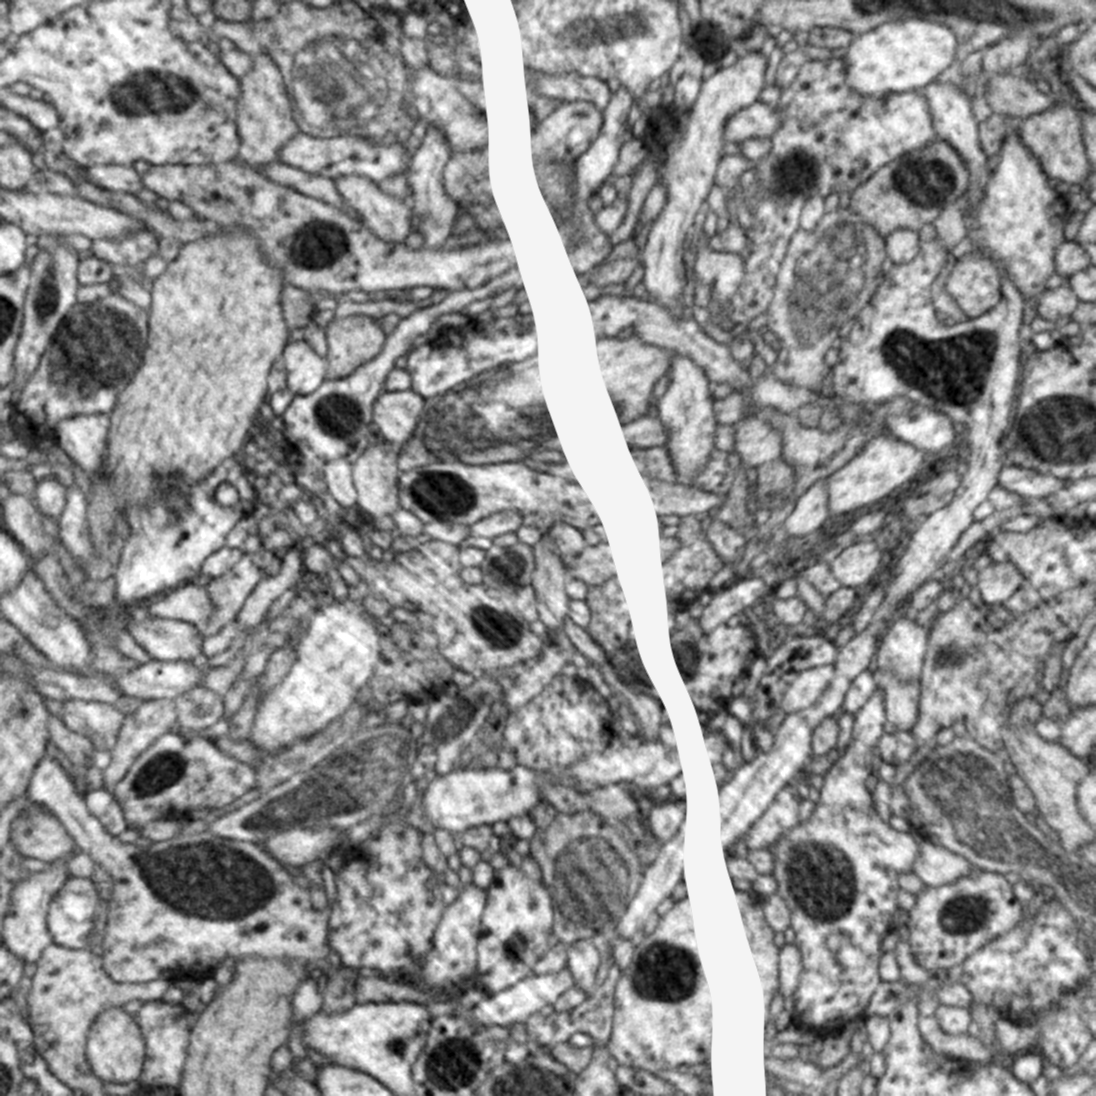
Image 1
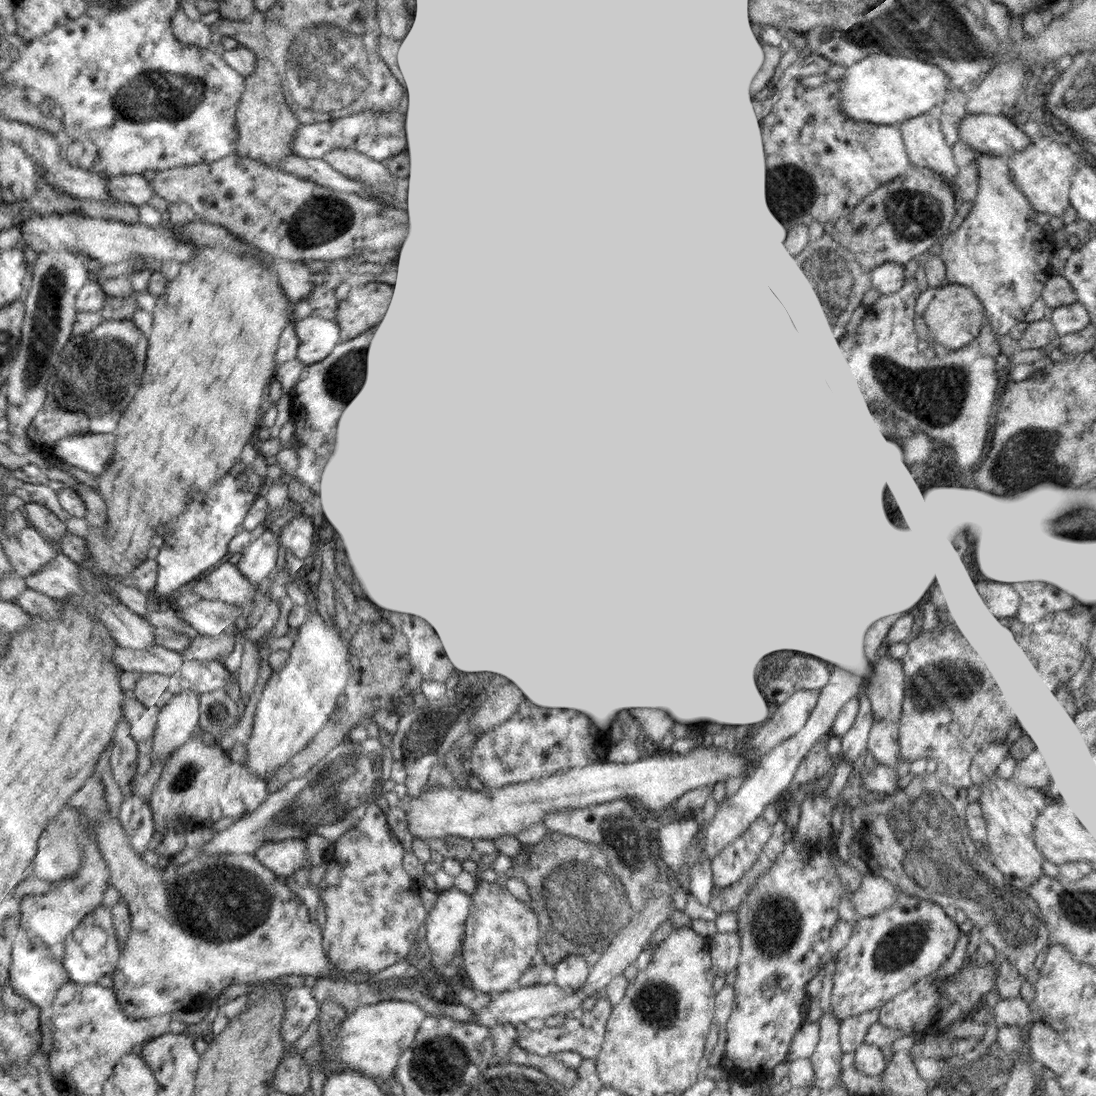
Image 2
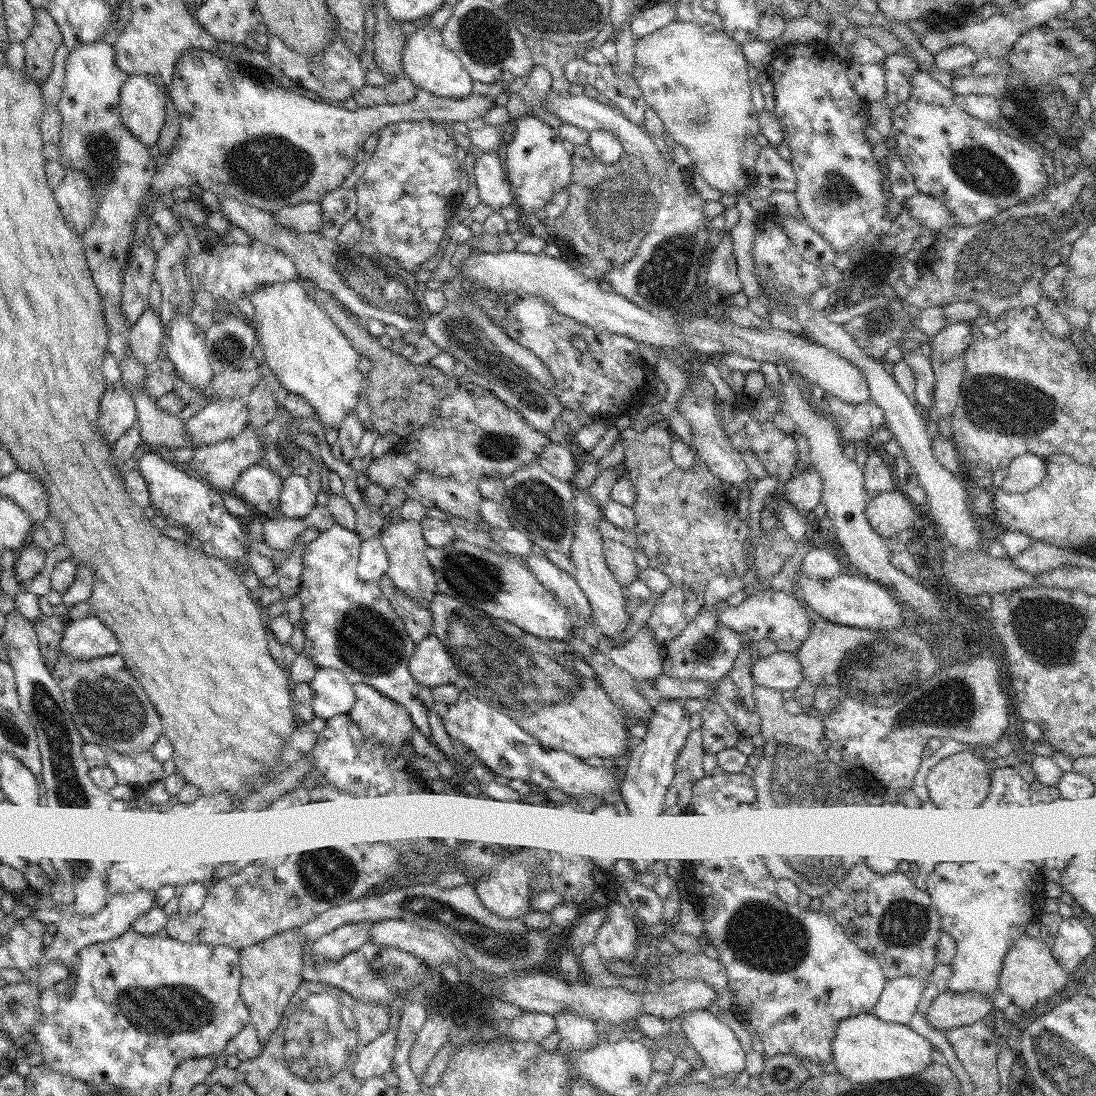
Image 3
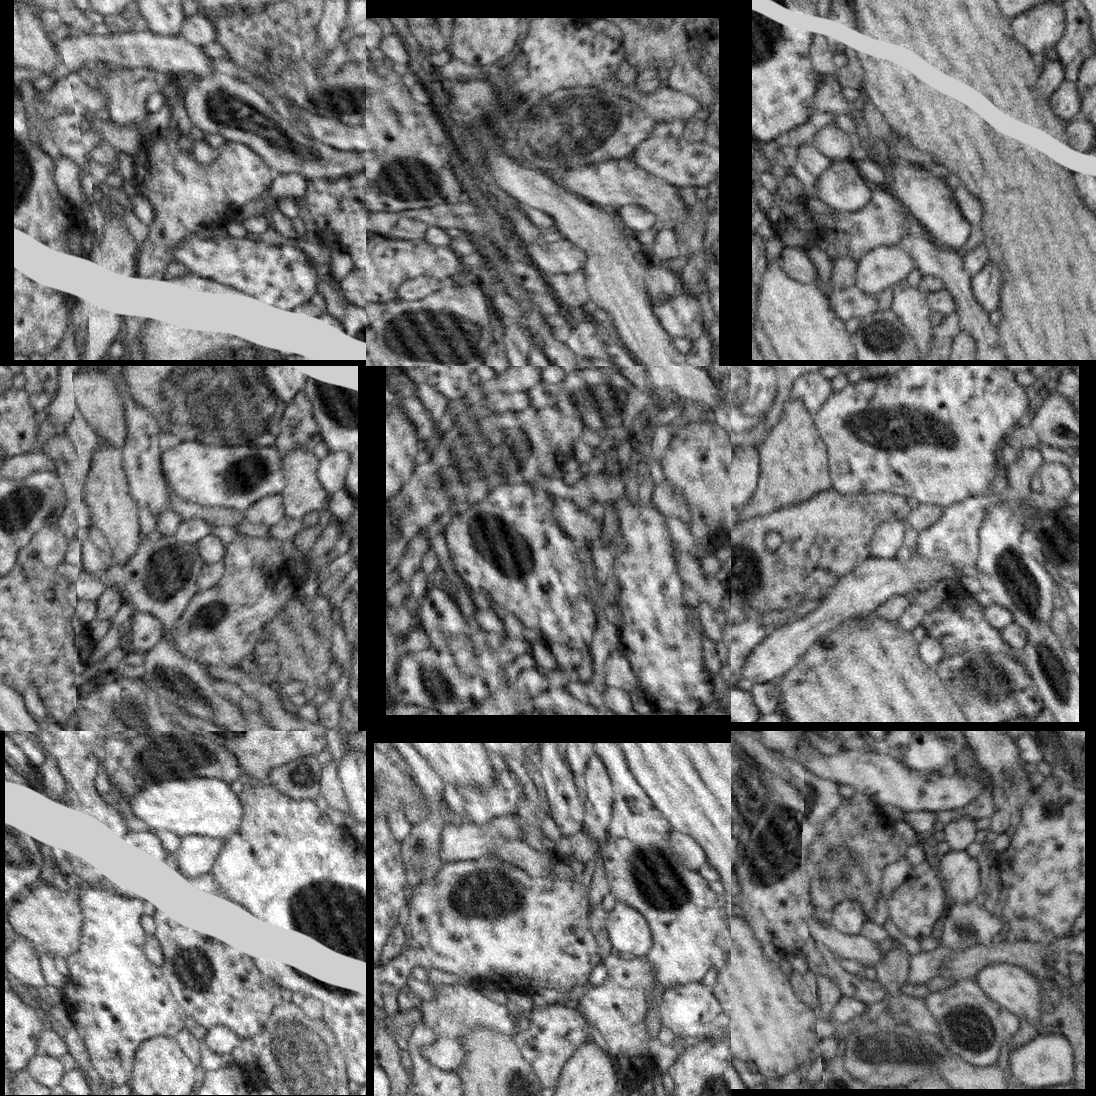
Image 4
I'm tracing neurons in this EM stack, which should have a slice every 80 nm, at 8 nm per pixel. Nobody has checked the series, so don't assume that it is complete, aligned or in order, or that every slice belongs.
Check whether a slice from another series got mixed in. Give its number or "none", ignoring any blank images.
none

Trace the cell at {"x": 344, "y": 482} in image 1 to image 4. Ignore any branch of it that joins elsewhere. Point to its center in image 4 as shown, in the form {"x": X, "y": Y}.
{"x": 332, "y": 471}

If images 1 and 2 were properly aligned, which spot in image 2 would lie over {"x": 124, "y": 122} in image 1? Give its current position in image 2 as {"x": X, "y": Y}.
{"x": 131, "y": 129}

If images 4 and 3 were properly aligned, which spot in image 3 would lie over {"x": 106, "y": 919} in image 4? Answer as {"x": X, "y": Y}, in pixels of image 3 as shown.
{"x": 981, "y": 976}

